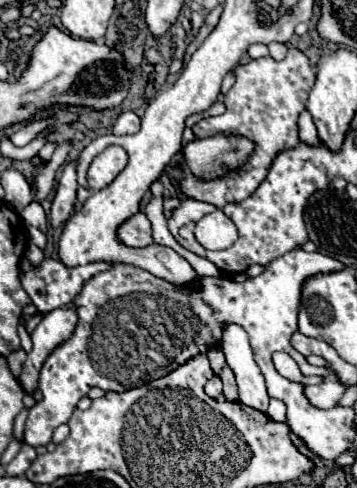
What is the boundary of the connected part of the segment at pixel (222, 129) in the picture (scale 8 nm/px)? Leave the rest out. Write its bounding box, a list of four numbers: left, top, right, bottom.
[181,47,315,207]

